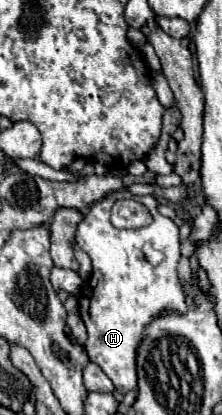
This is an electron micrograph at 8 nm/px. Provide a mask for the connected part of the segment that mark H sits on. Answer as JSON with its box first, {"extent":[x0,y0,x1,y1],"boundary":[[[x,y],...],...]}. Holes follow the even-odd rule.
{"extent":[76,190,186,394],"boundary":[[[118,190],[108,196],[104,196],[100,202],[96,202],[90,212],[84,216],[84,220],[78,224],[76,230],[76,242],[78,246],[90,256],[92,260],[92,274],[90,280],[86,282],[86,290],[80,294],[80,316],[86,324],[88,330],[88,340],[84,344],[88,358],[96,362],[104,374],[114,382],[114,388],[120,394],[126,394],[130,390],[136,390],[136,346],[142,338],[142,330],[148,322],[152,322],[156,316],[162,312],[184,312],[186,302],[184,302],[184,290],[176,274],[176,264],[180,260],[180,242],[178,242],[178,226],[170,220],[158,214],[156,210],[158,200],[154,196],[134,196],[128,190]],[[122,198],[132,198],[138,200],[148,208],[152,214],[152,224],[138,228],[138,230],[118,230],[110,224],[110,210],[116,200]],[[150,244],[154,250],[162,252],[162,260],[158,264],[152,264],[144,252],[144,246]]]}

